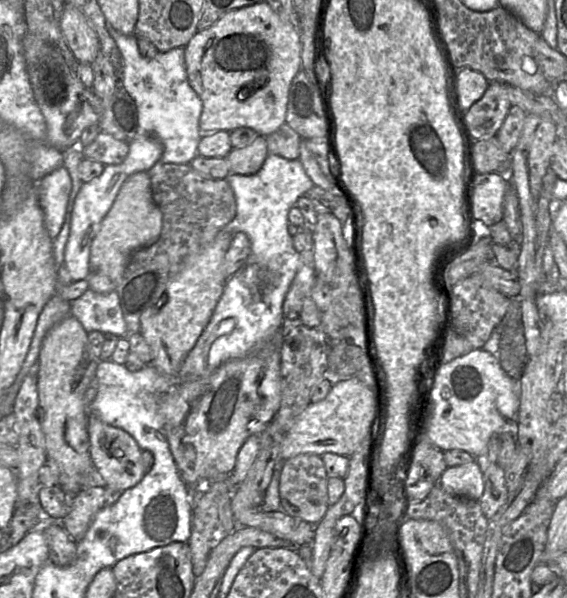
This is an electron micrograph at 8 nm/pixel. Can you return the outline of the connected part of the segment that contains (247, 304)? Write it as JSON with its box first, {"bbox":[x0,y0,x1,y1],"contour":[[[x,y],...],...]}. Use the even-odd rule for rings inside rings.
{"bbox":[206,153,313,367],"contour":[[[269,153],[261,169],[253,175],[229,174],[226,181],[234,191],[237,212],[233,220],[235,231],[245,232],[251,241],[251,253],[245,264],[227,281],[224,292],[209,323],[233,322],[228,335],[217,337],[210,346],[206,365],[219,367],[228,360],[239,359],[258,352],[268,341],[278,337],[283,322],[283,304],[286,294],[301,265],[301,253],[295,250],[293,238],[288,232],[288,213],[297,200],[306,194],[313,182],[304,170],[300,160],[288,160]]]}

